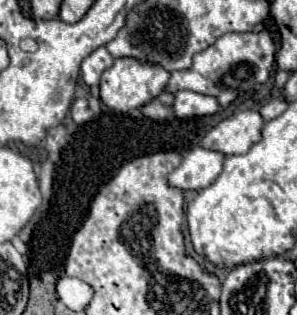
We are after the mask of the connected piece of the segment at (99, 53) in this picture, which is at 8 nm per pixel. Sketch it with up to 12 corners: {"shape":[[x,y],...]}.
{"shape":[[105,47],[95,49],[81,63],[83,81],[99,85],[101,73],[113,65]]}

